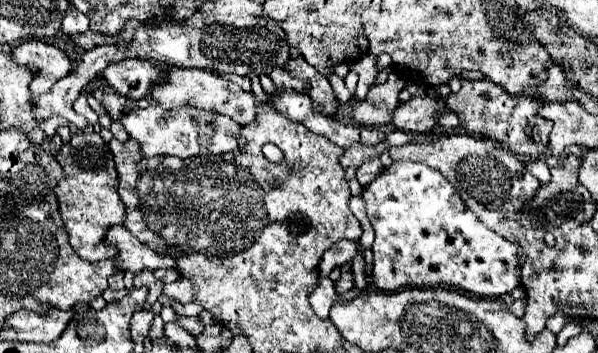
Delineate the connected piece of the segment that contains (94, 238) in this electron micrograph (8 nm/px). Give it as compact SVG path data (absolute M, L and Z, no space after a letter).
M71 134L71 142L63 144L55 154L57 162L65 170L65 178L57 182L55 196L59 202L59 212L69 234L73 250L89 262L99 262L103 258L113 258L117 248L107 246L103 236L109 226L123 224L125 206L117 196L117 170L113 164L113 154L99 134Z

